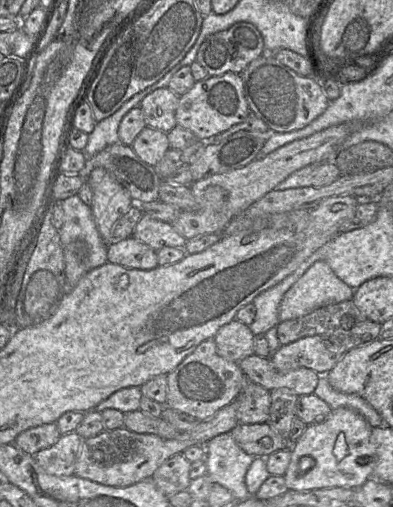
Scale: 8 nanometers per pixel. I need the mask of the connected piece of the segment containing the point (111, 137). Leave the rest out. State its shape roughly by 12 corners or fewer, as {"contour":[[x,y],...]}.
{"contour":[[174,66],[111,116],[96,122],[84,149],[87,158],[119,143],[122,118],[153,91],[168,87]]}

